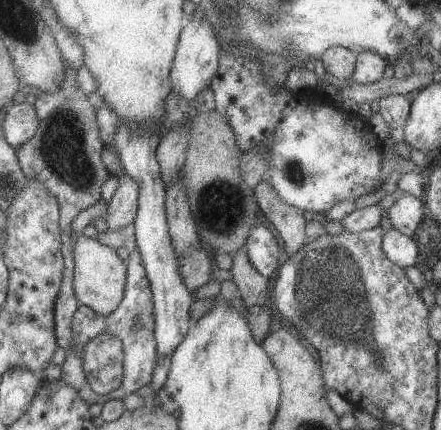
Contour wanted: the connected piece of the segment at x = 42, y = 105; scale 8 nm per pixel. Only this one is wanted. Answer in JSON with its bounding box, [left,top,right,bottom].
[16,68,112,351]

